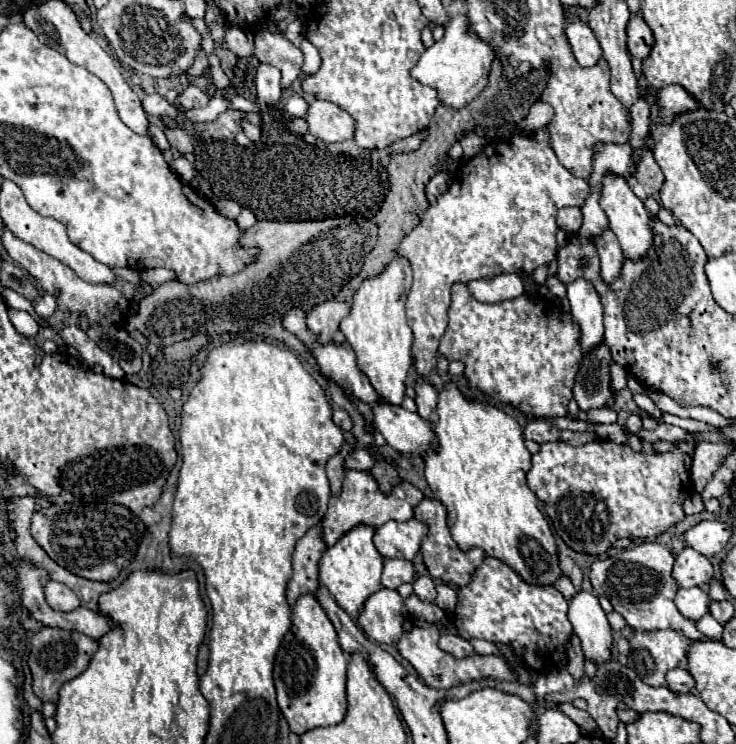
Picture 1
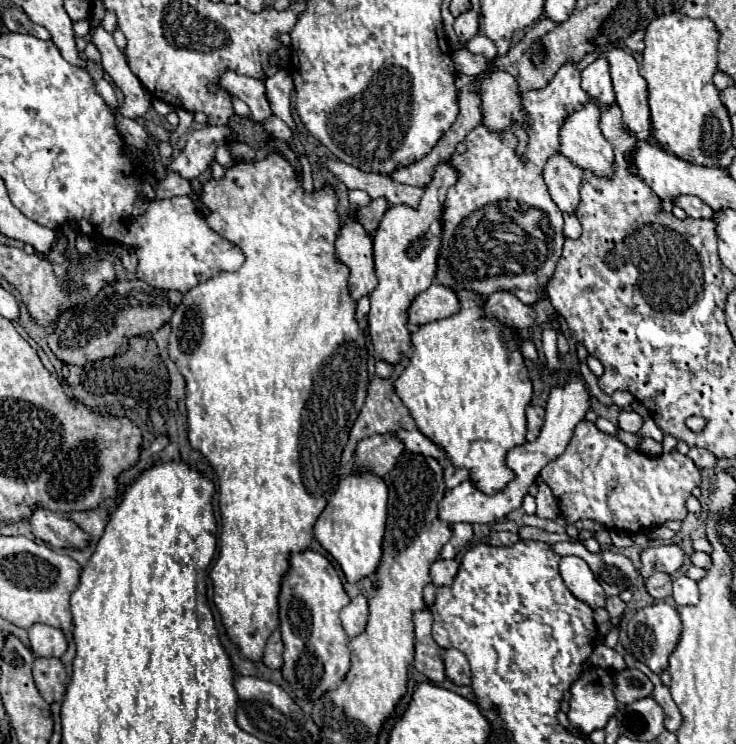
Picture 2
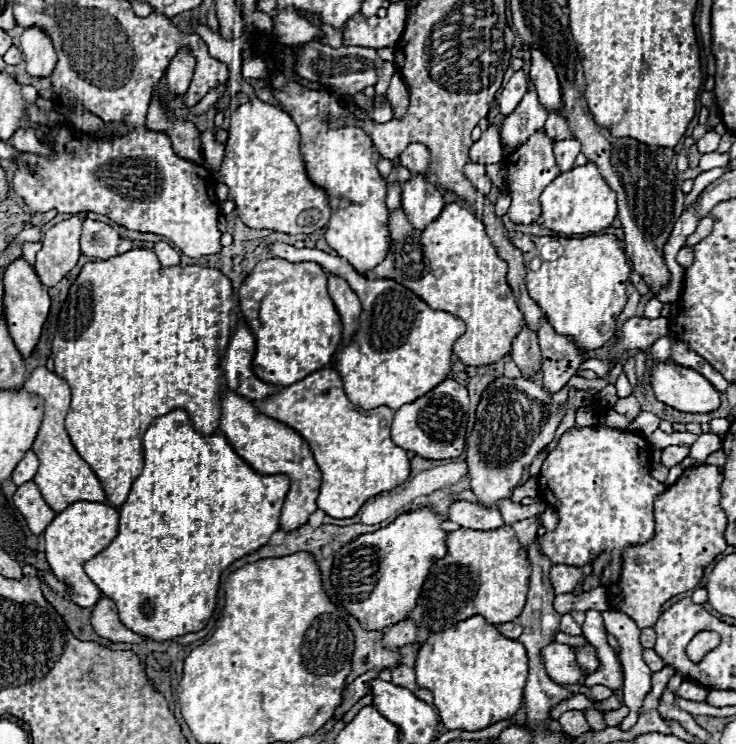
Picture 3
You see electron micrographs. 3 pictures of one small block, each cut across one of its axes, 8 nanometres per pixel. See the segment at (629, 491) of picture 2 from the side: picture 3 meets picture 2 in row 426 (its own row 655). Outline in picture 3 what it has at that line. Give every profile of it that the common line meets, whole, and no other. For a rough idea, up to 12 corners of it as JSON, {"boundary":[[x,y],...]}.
{"boundary":[[592,644],[574,646],[580,668],[594,674],[600,668]]}

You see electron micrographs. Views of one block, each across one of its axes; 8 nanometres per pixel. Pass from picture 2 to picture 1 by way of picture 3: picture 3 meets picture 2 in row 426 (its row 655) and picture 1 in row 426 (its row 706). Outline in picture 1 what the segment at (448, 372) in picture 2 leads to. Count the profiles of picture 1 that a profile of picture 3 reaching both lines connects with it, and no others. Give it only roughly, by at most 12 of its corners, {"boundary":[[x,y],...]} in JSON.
{"boundary":[[438,396],[426,482],[458,548],[562,576],[518,422]]}

